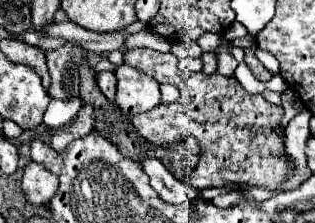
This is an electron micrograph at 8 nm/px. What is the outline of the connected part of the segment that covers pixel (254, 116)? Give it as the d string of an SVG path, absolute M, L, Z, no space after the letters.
M131 49L125 55L125 63L151 75L159 83L175 85L181 95L175 103L161 103L153 111L133 115L135 129L155 145L173 145L173 141L193 135L201 145L199 165L193 171L191 187L221 187L225 183L247 183L275 189L289 175L283 147L283 131L279 121L283 107L271 105L263 95L249 95L241 89L235 77L223 77L219 73L179 73L177 57L171 53L157 53L153 49Z

